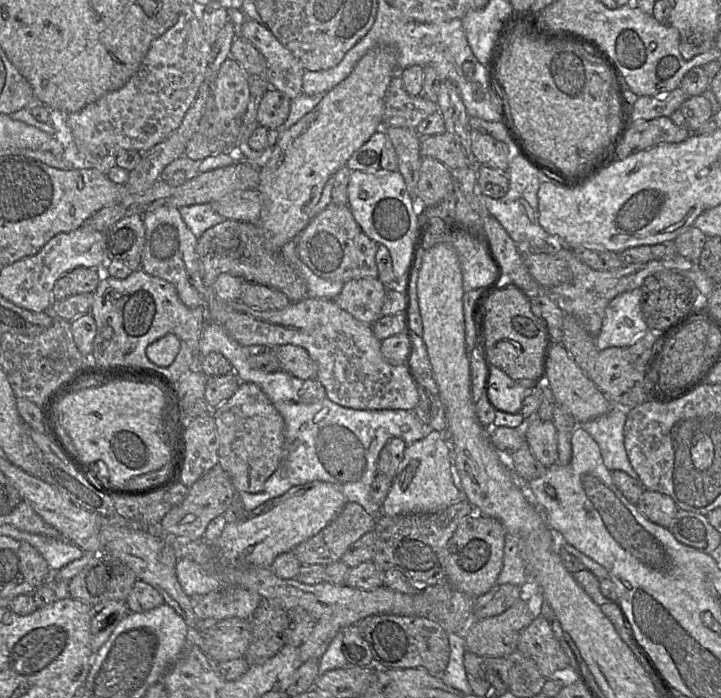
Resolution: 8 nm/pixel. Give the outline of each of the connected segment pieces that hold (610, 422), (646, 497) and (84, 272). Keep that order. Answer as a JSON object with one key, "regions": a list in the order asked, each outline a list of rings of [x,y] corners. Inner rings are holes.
{"regions":[[[[613,405],[608,413],[584,423],[583,430],[598,444],[603,463],[609,472],[623,471],[638,480],[624,446],[627,411],[625,408]]],[[[649,490],[643,491],[635,505],[649,521],[665,528],[670,527],[678,511],[678,507],[669,496]]],[[[77,267],[56,281],[52,290],[53,300],[64,300],[78,294],[93,294],[100,281],[96,269]]]]}

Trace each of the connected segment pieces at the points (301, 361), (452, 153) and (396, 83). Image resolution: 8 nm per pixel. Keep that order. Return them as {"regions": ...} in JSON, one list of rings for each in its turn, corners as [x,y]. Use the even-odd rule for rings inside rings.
{"regions":[[[[281,345],[273,347],[280,368],[294,377],[302,380],[316,379],[318,372],[317,363],[311,359],[305,349],[295,345]]],[[[446,131],[439,135],[420,137],[420,155],[436,159],[449,170],[466,166],[466,158],[459,142]]],[[[399,72],[391,79],[384,98],[382,127],[416,127],[438,111],[436,103],[422,97],[411,96],[405,90]]]]}

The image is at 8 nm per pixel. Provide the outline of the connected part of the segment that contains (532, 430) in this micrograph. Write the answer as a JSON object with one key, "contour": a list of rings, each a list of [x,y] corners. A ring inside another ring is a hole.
{"contour":[[[535,416],[525,433],[525,441],[535,459],[545,468],[557,463],[557,432],[552,421]]]}

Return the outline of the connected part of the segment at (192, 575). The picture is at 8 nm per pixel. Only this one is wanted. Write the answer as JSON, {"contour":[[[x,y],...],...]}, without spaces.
{"contour":[[[181,558],[176,564],[178,582],[187,596],[205,595],[220,590],[226,585],[220,570],[205,570],[192,559]]]}

